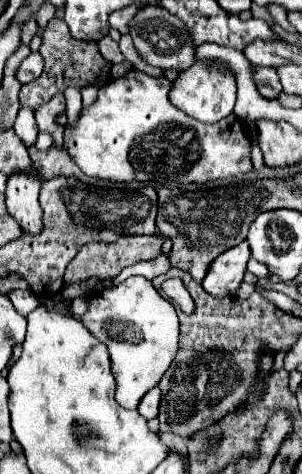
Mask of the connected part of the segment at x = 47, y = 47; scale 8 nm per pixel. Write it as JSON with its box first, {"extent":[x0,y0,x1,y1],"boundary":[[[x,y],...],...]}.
{"extent":[19,17,111,109],"boundary":[[[53,17],[41,37],[41,49],[39,53],[45,59],[45,69],[41,77],[29,85],[23,85],[19,91],[19,103],[31,109],[37,109],[41,103],[47,103],[55,93],[65,91],[67,87],[85,87],[93,81],[97,81],[97,75],[111,69],[111,65],[101,57],[95,41],[77,41],[71,37],[69,27],[63,19]]]}

